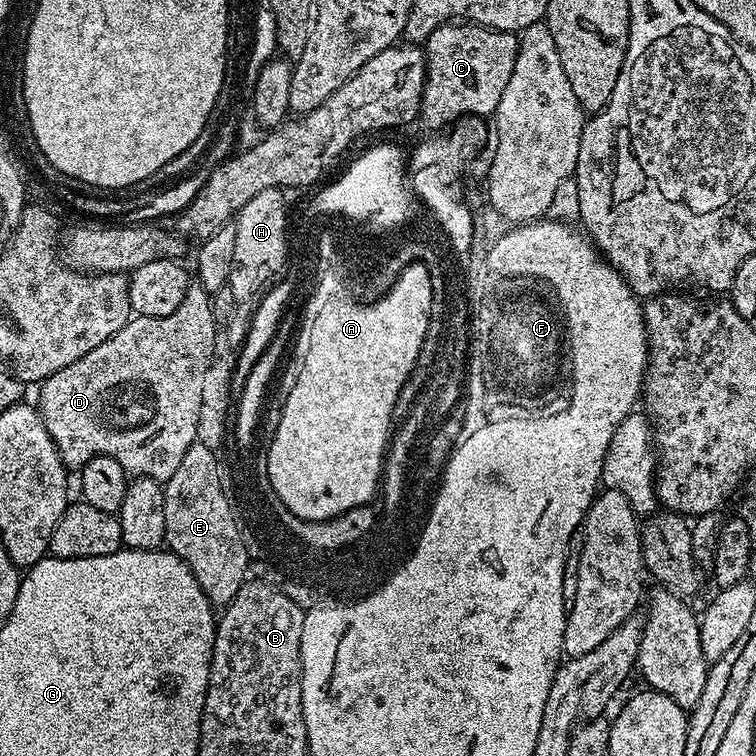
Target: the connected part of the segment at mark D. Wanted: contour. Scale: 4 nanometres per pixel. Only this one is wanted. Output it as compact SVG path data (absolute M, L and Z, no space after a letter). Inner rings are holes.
M192 282L189 283L186 290L186 298L182 298L182 306L178 306L178 310L174 310L174 314L166 314L162 318L136 316L129 319L128 324L122 326L122 330L118 330L118 334L106 338L106 342L102 342L102 346L94 346L94 350L90 350L90 354L78 358L78 362L70 362L70 366L66 366L52 376L45 378L39 385L40 404L38 403L38 411L40 417L44 419L44 425L50 438L60 451L65 468L79 470L84 467L86 462L90 462L90 458L109 456L114 458L114 462L118 462L118 466L122 466L122 470L128 473L129 477L145 476L161 482L172 479L174 470L178 470L178 465L182 463L182 454L186 454L186 450L197 439L199 407L202 394L206 390L204 375L207 374L208 363L211 362L212 355L216 352L216 328L218 328L218 321L212 313L212 296L199 282Z

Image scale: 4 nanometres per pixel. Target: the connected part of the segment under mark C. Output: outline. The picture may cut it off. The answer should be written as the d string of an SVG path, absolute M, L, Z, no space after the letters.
M449 22L438 26L438 30L434 30L434 34L430 34L430 38L426 42L426 55L428 57L428 78L424 82L424 99L420 105L420 116L423 117L425 121L438 120L441 117L447 115L449 112L455 109L467 109L469 111L474 111L480 116L485 118L491 117L492 111L497 111L500 108L500 103L502 102L502 94L509 91L510 85L508 84L511 80L514 80L516 76L516 66L518 61L522 56L522 44L519 40L517 33L514 32L499 32L493 28L484 28L480 24L473 24L471 22Z

